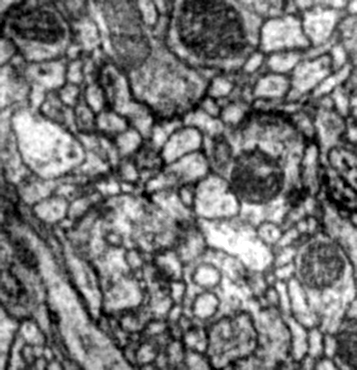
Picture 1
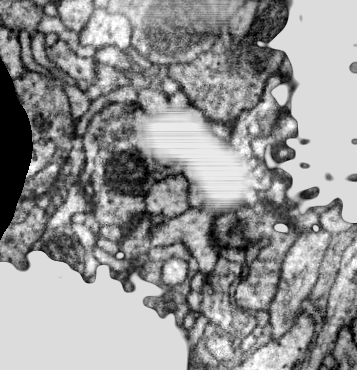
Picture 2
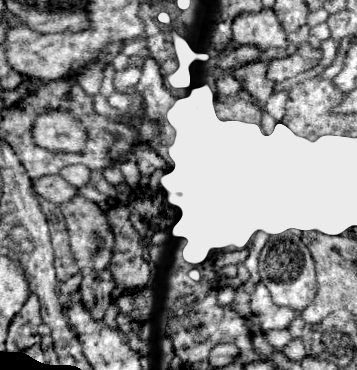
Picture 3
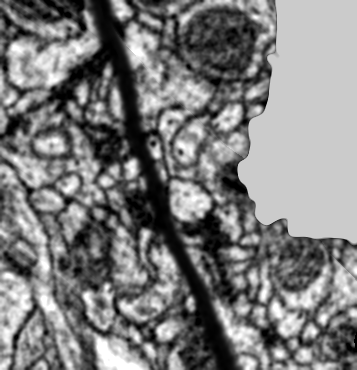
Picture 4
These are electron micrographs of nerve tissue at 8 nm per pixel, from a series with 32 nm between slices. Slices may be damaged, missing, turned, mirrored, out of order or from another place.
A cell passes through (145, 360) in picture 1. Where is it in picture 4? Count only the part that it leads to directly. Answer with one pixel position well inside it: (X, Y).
(167, 330)

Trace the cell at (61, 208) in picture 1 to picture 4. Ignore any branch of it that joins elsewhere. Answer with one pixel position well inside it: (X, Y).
(46, 200)

